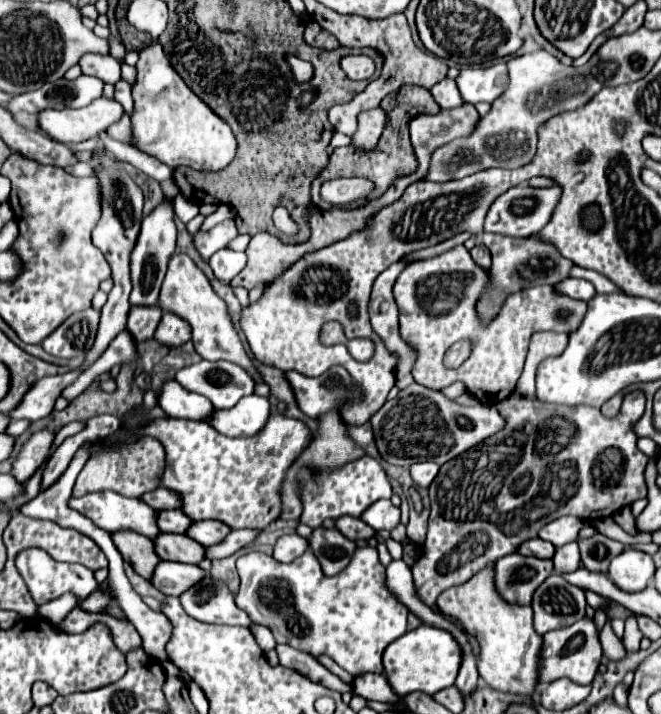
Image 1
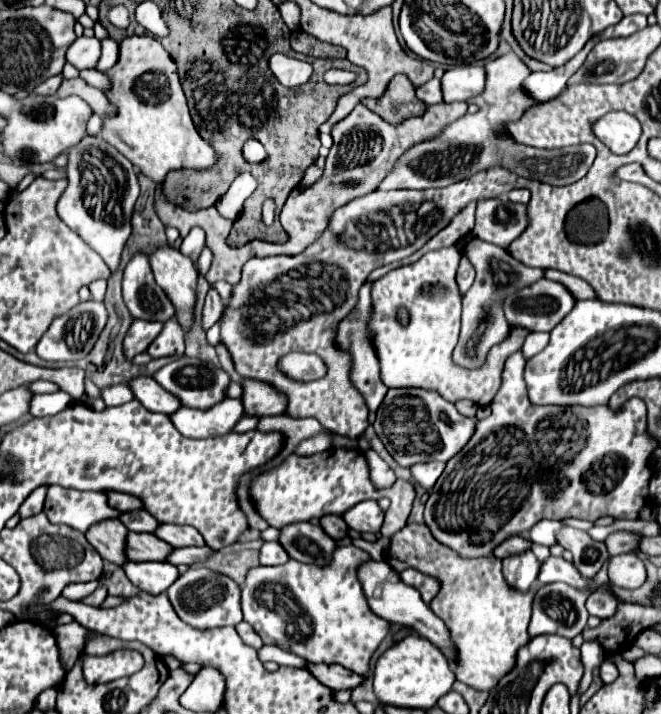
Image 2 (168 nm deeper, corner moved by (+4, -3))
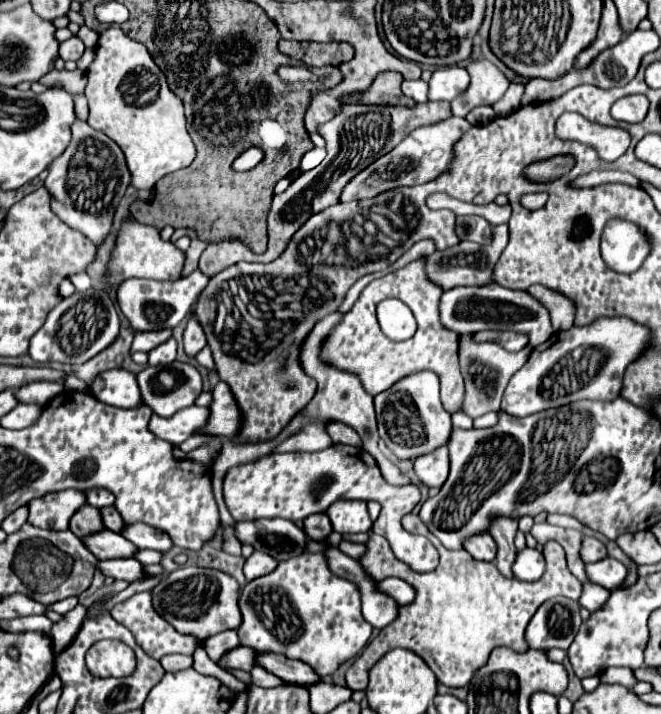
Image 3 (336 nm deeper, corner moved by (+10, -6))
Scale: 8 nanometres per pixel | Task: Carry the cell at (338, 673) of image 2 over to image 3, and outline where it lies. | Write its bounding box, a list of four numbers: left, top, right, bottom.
[260,653,320,685]

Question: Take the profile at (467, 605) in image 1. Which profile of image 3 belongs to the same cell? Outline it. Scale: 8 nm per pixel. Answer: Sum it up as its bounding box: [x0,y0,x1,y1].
[346,513,582,691]

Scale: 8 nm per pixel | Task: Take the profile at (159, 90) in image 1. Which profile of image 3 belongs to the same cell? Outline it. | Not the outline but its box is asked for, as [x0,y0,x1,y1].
[86,27,196,189]

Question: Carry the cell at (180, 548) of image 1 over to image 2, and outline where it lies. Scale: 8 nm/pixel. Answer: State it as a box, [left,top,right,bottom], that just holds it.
[126,532,172,562]

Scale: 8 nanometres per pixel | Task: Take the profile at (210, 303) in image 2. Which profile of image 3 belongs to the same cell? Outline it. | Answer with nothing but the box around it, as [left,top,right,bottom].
[184,317,206,355]

